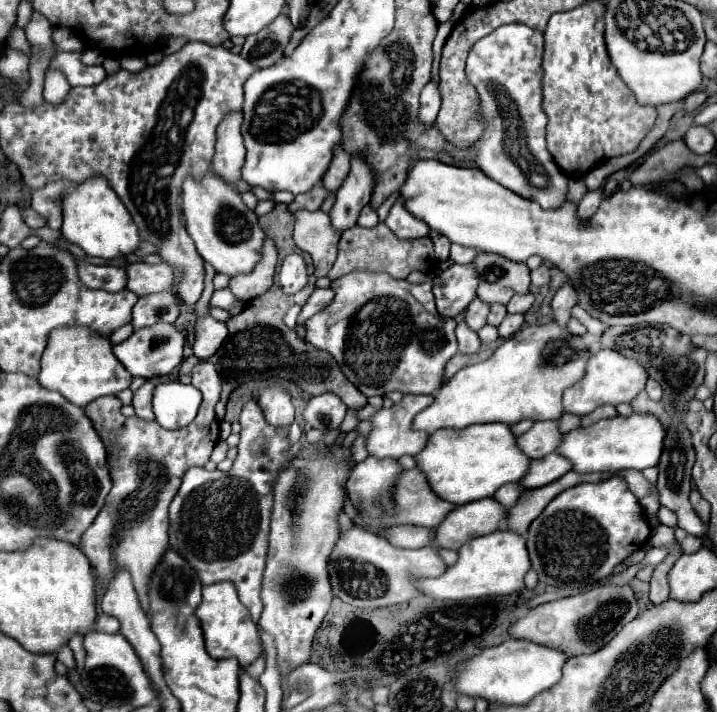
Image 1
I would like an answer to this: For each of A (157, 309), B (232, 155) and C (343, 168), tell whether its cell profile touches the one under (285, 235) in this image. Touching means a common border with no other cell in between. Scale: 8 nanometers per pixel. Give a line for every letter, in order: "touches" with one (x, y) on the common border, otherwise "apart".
A: apart
B: apart
C: apart

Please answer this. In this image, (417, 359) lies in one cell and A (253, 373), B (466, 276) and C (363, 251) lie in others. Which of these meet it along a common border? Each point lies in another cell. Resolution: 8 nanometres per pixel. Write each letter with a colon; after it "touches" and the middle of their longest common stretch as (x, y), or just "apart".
A: touches (337, 365)
B: touches (436, 305)
C: touches (370, 272)

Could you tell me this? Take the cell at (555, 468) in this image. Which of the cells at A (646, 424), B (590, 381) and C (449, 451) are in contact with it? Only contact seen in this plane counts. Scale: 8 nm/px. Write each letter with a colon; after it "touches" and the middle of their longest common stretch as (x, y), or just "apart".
A: touches (565, 459)
B: apart
C: touches (525, 472)

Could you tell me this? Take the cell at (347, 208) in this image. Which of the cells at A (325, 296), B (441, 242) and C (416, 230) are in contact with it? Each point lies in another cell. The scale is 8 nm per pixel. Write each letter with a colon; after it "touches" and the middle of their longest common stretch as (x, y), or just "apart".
A: apart
B: apart
C: apart

